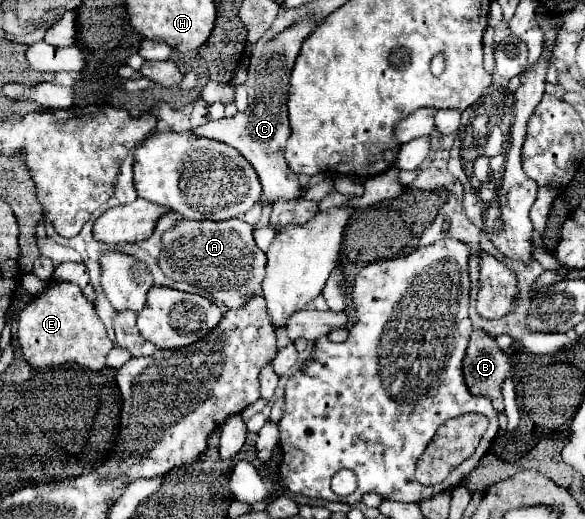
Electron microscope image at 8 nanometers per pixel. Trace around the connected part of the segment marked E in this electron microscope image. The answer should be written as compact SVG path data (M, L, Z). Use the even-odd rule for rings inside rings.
M50 279L46 291L36 295L18 313L16 341L32 367L58 367L66 363L76 363L92 371L104 367L106 353L114 347L104 323L94 311L94 305L86 301L80 287L76 283L56 279Z

